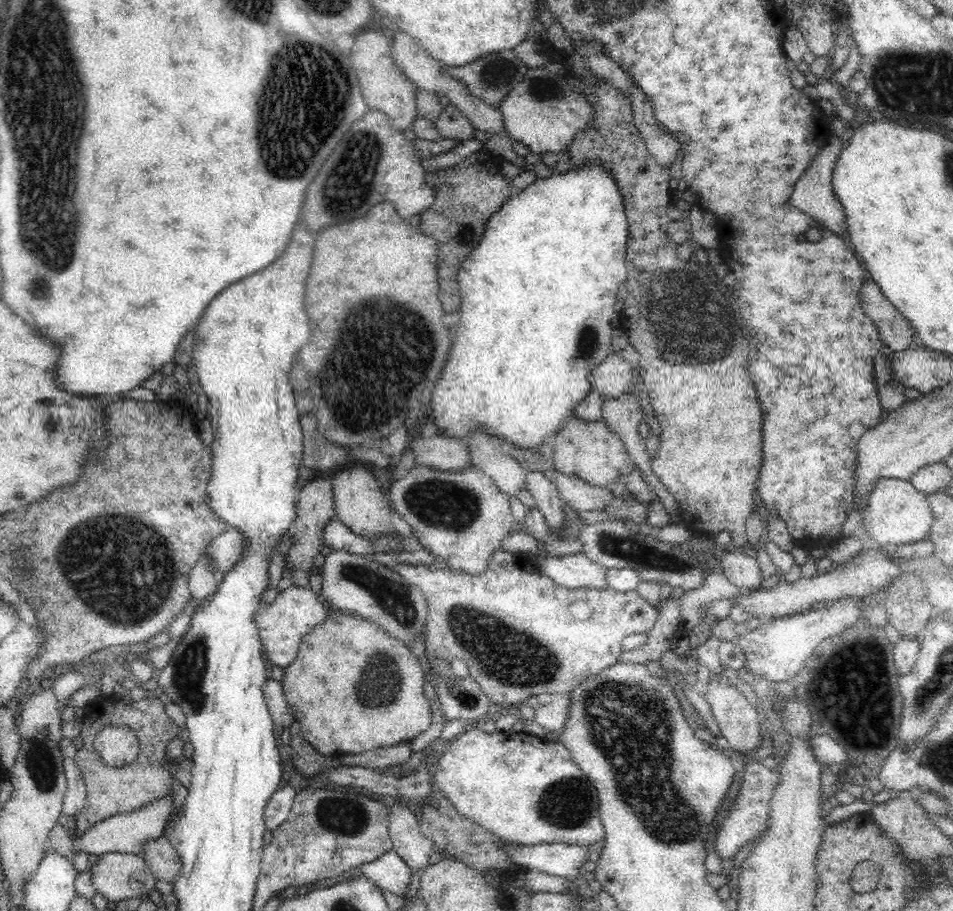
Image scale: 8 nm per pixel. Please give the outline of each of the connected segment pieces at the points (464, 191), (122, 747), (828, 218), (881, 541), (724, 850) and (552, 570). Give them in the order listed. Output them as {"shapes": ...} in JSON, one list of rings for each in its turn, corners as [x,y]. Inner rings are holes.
{"shapes":[[[[464,160],[456,168],[444,170],[438,174],[440,188],[435,188],[434,204],[424,211],[421,220],[422,230],[437,242],[438,280],[440,280],[440,300],[446,312],[459,312],[461,293],[457,276],[461,264],[472,254],[482,240],[488,219],[503,204],[512,198],[511,187],[502,176],[490,176],[484,168],[471,168],[470,162]]],[[[106,726],[97,733],[93,745],[106,766],[124,766],[138,756],[138,739],[130,727]]],[[[838,136],[830,138],[827,143],[828,146],[820,150],[820,153],[812,159],[800,180],[796,181],[796,188],[794,194],[792,194],[791,202],[796,208],[800,208],[808,216],[818,220],[820,224],[824,224],[828,230],[842,235],[847,232],[847,218],[845,217],[843,204],[836,198],[831,178],[833,169],[836,168],[836,162],[838,162],[844,147]]],[[[902,479],[878,480],[872,488],[863,510],[863,523],[867,530],[868,544],[893,549],[924,541],[930,534],[934,514],[927,496],[918,492],[910,481]]],[[[750,763],[746,765],[744,769],[744,776],[742,776],[742,789],[740,790],[740,796],[734,805],[732,810],[724,822],[720,824],[718,833],[716,834],[716,840],[714,840],[714,850],[720,858],[730,858],[746,844],[746,842],[752,840],[757,833],[762,832],[768,825],[770,820],[770,801],[772,800],[774,791],[780,784],[780,774],[776,768],[769,769],[764,767],[760,763]]],[[[584,553],[561,558],[550,557],[537,564],[543,574],[557,585],[569,589],[579,588],[606,591],[609,588],[606,572],[610,569],[592,562]]]]}

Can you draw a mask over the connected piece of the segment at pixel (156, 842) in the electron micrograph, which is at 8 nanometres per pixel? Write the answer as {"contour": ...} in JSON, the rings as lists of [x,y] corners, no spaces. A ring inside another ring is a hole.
{"contour":[[[158,837],[145,844],[141,855],[155,878],[175,883],[182,870],[182,861],[166,837]]]}

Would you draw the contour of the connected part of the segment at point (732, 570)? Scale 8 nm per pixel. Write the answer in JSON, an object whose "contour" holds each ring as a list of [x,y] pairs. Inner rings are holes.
{"contour":[[[731,548],[722,554],[721,564],[726,579],[738,589],[746,590],[760,586],[760,568],[754,554]]]}

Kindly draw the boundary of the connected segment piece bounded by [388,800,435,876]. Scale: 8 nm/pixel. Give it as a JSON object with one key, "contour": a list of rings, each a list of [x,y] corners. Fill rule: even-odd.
{"contour":[[[394,800],[389,809],[388,834],[392,850],[408,865],[410,876],[420,875],[429,865],[428,858],[435,851],[434,844],[420,830],[420,823],[406,804]]]}

